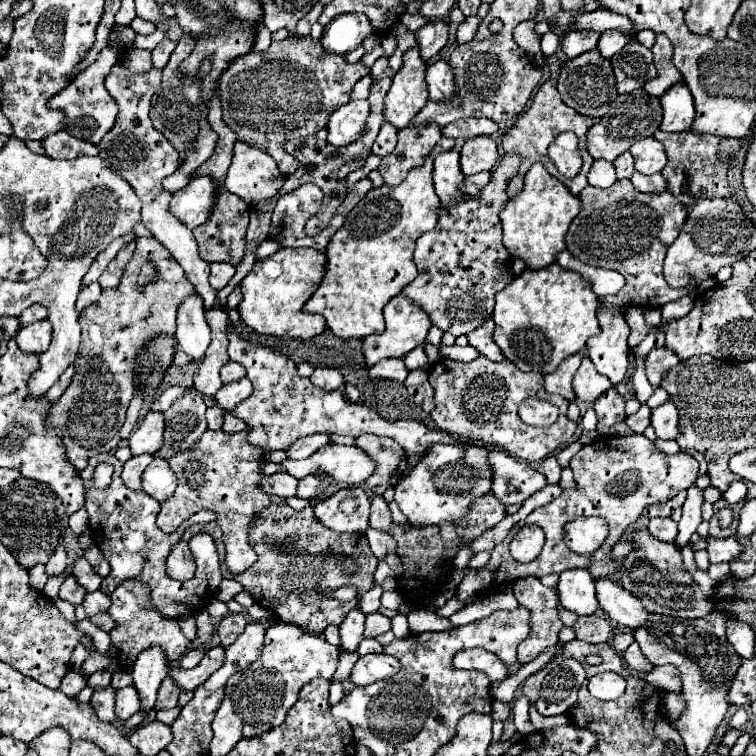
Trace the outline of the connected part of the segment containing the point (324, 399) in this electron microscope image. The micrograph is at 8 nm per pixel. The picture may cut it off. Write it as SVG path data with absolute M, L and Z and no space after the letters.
M229 322L229 358L233 362L239 362L247 370L247 378L253 384L253 394L247 398L247 402L241 402L233 414L237 418L243 418L249 428L249 444L263 448L265 454L273 450L287 450L295 440L303 436L311 436L317 432L323 434L345 434L345 436L361 436L361 434L377 434L377 436L389 436L401 444L401 448L407 454L407 468L399 478L407 476L409 470L425 456L425 452L437 444L465 444L459 438L453 438L451 434L445 434L441 430L429 430L425 424L417 420L397 420L387 422L377 412L373 412L367 406L353 404L343 392L327 392L323 388L317 388L311 384L309 378L301 378L297 374L297 366L289 356L283 356L271 348L263 348L259 344L251 344L237 336L233 332L233 326Z

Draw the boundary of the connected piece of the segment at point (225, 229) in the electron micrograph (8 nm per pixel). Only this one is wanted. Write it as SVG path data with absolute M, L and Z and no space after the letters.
M223 190L219 194L219 200L217 200L217 206L213 210L211 220L205 226L199 226L199 228L193 230L193 236L199 244L199 256L209 264L229 262L229 264L237 266L243 260L243 254L245 254L247 226L249 226L249 206L241 198L235 198L235 194Z

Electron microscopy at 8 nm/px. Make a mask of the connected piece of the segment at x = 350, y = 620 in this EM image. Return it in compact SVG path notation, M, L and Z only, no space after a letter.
M353 608L351 614L347 614L343 624L339 626L339 638L341 638L339 648L343 652L355 652L359 642L363 640L363 630L365 630L365 614Z

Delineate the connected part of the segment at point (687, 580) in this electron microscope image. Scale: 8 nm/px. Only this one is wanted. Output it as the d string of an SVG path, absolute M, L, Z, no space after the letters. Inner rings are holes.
M639 530L633 538L635 544L641 548L633 550L623 560L621 570L621 586L629 590L633 596L637 596L643 602L643 608L647 612L655 614L669 614L675 618L703 618L711 612L713 602L701 592L699 584L693 580L693 576L685 570L681 550L675 544L663 544L657 538L651 538L649 530Z

